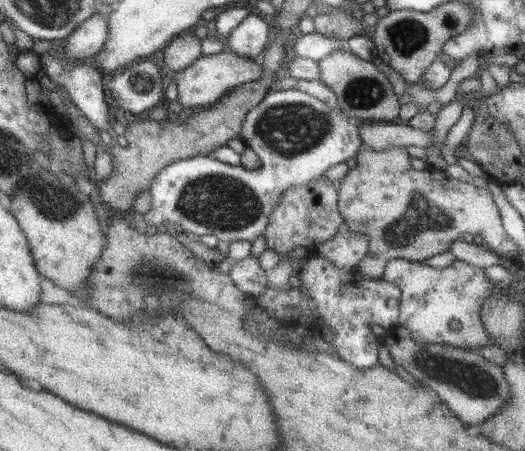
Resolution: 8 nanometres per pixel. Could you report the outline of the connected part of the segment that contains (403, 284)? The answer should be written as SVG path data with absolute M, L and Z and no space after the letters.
M392 258L386 262L381 279L400 288L398 324L410 332L412 340L417 344L446 344L465 350L472 349L473 351L477 351L478 347L494 344L494 338L482 326L480 309L488 295L498 293L496 286L501 284L490 282L482 268L455 259L449 267L440 270L428 267L422 262Z

